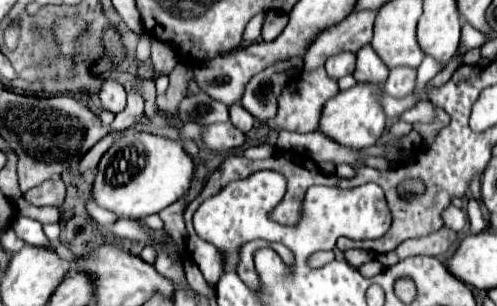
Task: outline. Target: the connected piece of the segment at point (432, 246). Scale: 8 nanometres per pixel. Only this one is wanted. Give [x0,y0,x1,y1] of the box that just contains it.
[376,228,456,266]

